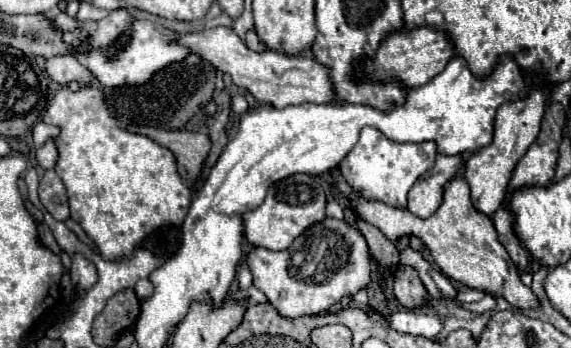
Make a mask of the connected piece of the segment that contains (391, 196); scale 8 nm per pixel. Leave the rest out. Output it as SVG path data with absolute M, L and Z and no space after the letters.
M363 129L357 145L347 153L347 157L341 161L339 169L345 177L345 181L357 189L365 191L365 197L381 199L383 203L389 203L393 207L405 207L407 205L407 193L413 187L413 183L429 171L435 163L435 147L433 143L393 143L389 141L381 131L377 129Z

